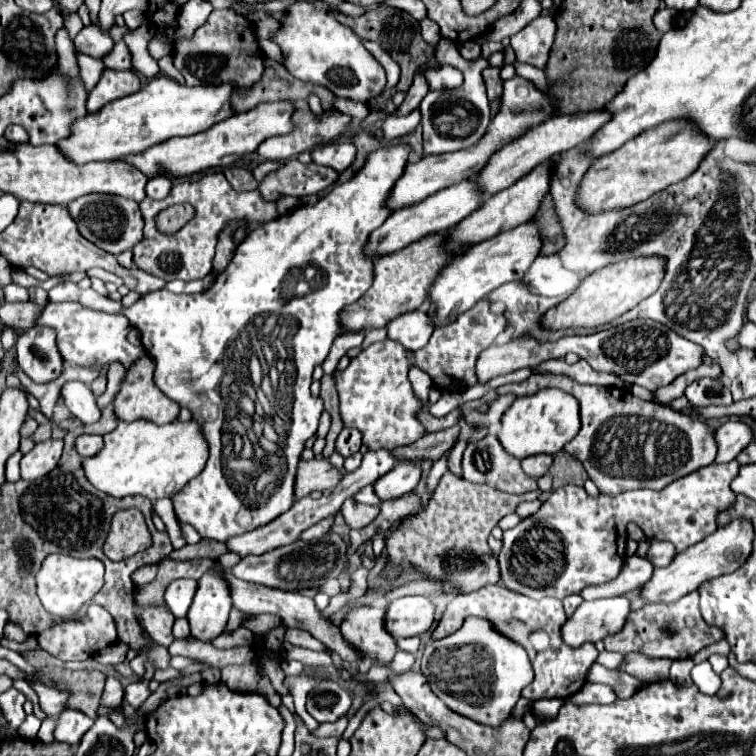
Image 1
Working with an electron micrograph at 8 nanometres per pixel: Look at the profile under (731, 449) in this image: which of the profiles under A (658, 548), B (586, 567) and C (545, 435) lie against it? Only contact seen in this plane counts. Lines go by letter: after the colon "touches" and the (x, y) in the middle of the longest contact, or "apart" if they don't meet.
A: apart
B: touches (725, 462)
C: apart

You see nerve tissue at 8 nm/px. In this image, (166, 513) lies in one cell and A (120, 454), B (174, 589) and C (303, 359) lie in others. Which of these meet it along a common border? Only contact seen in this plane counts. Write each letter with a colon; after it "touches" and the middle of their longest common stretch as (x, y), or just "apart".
A: touches (162, 497)
B: apart
C: touches (174, 511)

